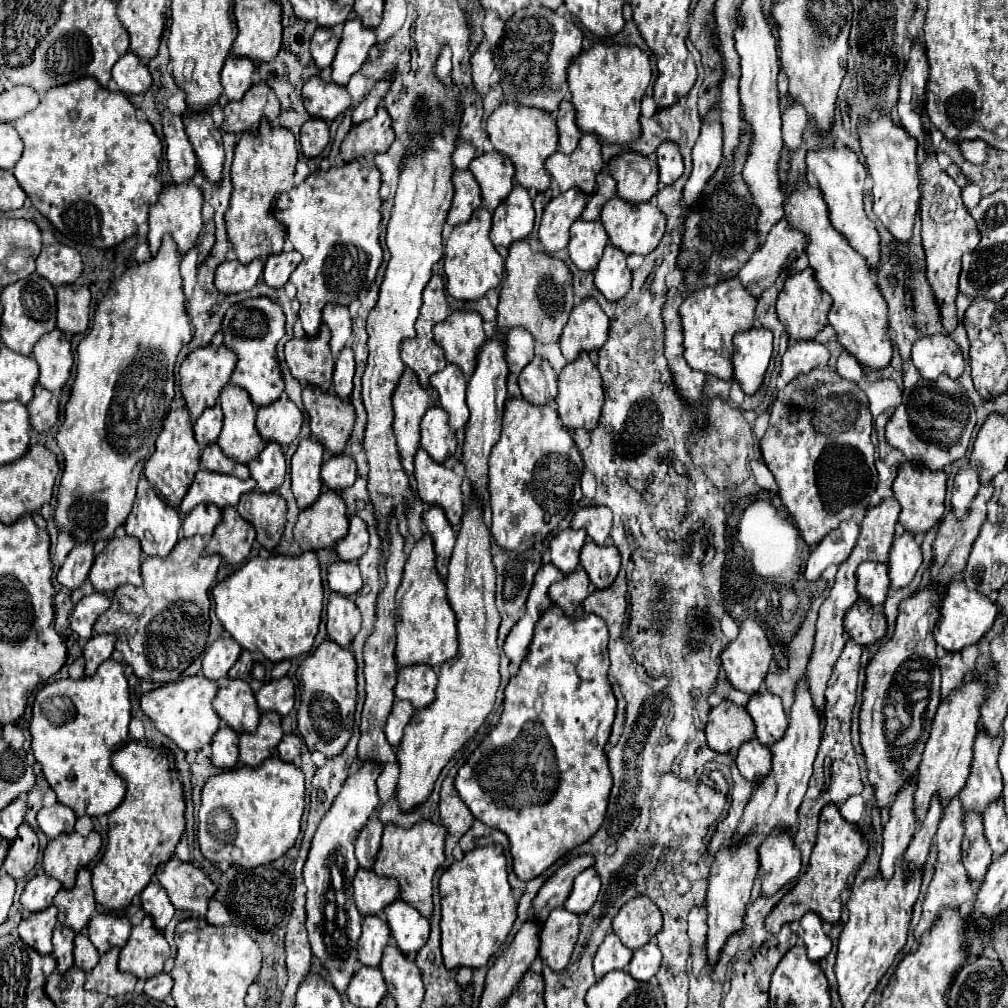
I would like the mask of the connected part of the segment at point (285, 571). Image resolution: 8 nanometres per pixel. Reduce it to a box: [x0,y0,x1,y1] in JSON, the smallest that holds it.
[212,551,322,691]

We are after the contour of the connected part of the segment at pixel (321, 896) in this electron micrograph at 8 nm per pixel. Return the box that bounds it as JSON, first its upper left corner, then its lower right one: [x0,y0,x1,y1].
[304,761,382,995]

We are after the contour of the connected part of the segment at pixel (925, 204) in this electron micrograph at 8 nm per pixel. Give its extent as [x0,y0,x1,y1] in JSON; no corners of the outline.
[918,143,980,333]

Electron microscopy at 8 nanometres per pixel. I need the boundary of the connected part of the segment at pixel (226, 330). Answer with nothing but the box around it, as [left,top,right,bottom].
[222,297,284,407]

